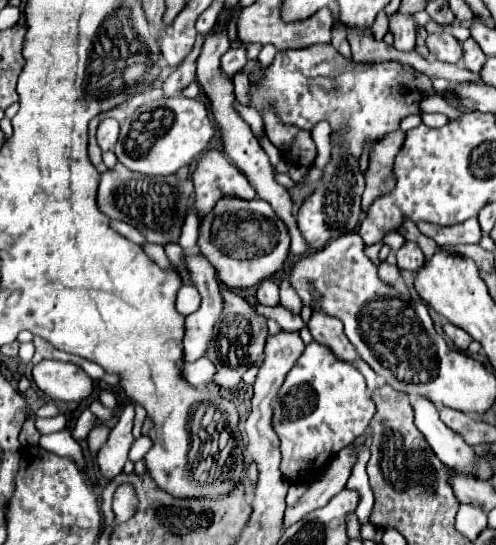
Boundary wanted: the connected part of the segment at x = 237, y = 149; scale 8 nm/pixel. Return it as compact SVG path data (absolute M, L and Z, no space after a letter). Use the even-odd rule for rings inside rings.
M226 29L218 31L218 33L208 33L206 37L206 43L204 43L204 49L202 49L202 55L198 57L198 83L202 85L208 101L210 101L210 111L212 111L212 119L216 123L216 127L220 127L220 139L222 139L222 145L224 145L224 151L226 155L230 157L230 161L246 175L246 179L250 181L250 185L256 189L256 195L260 199L264 199L266 203L270 203L270 207L274 209L274 213L284 221L284 225L288 227L288 233L290 233L290 253L292 255L304 255L308 251L308 243L306 239L302 237L298 225L296 225L296 219L292 215L292 199L290 199L290 193L276 181L276 171L268 159L268 155L262 151L262 145L258 143L258 139L254 137L250 125L238 115L238 111L234 109L234 83L232 83L232 77L222 73L220 69L220 57L230 49L230 43L228 43L228 35L226 35Z

